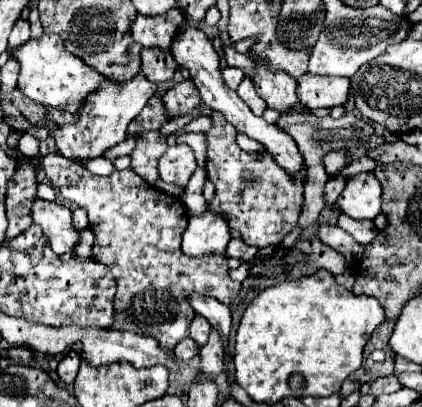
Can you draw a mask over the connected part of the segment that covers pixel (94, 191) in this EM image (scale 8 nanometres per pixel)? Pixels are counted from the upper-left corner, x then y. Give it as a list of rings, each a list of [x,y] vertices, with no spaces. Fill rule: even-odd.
[[[27,132],[19,140],[17,150],[24,156],[43,162],[47,178],[61,192],[61,196],[67,198],[71,204],[77,204],[87,210],[89,228],[95,234],[93,258],[103,262],[111,270],[113,278],[117,280],[113,328],[137,332],[143,336],[153,336],[159,340],[159,344],[165,350],[173,350],[177,342],[189,336],[189,324],[191,324],[191,318],[195,316],[195,310],[191,310],[189,306],[189,294],[197,292],[201,296],[211,296],[227,306],[231,306],[237,300],[241,292],[241,282],[235,282],[229,278],[229,266],[227,266],[225,254],[211,254],[211,258],[187,258],[187,254],[183,254],[181,236],[187,228],[187,210],[179,198],[169,196],[153,188],[151,184],[143,182],[143,178],[139,178],[133,170],[121,170],[103,178],[103,176],[91,174],[87,168],[59,154],[47,154],[41,157],[39,141]]]

